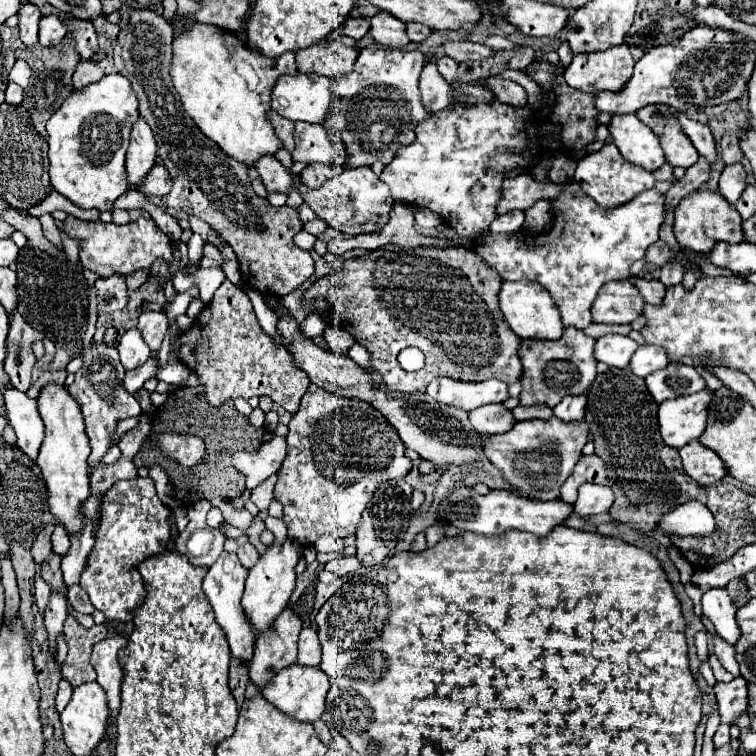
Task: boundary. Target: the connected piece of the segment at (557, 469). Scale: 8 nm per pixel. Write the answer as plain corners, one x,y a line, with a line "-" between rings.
556,417
546,421
518,421
514,427
500,435
486,437
484,455
504,473
504,477
518,489
524,497
548,501
560,497
560,487
566,477
574,471
574,465
582,457
582,447
588,437
586,421
564,423

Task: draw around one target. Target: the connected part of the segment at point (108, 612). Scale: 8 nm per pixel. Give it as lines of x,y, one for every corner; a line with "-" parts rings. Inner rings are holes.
136,477
114,483
108,493
102,497
102,519
96,533
96,545
90,551
86,561
86,569
82,573
80,585
88,593
92,605
106,615
110,621
132,621
138,605
146,599
146,587
142,575
138,573
138,565
148,557
160,555
166,551
166,543
170,541
170,509
158,499
152,477

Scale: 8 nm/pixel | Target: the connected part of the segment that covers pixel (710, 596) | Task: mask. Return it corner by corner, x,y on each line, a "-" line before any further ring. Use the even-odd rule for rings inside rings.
708,589
702,595
702,613
712,621
716,633
728,643
736,643
740,637
740,629
736,625
736,605
728,597
726,589

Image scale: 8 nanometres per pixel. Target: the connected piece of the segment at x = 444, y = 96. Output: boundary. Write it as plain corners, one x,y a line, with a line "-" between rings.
426,63
420,77
420,93
426,109
444,111
454,103
454,85
448,83
434,63

